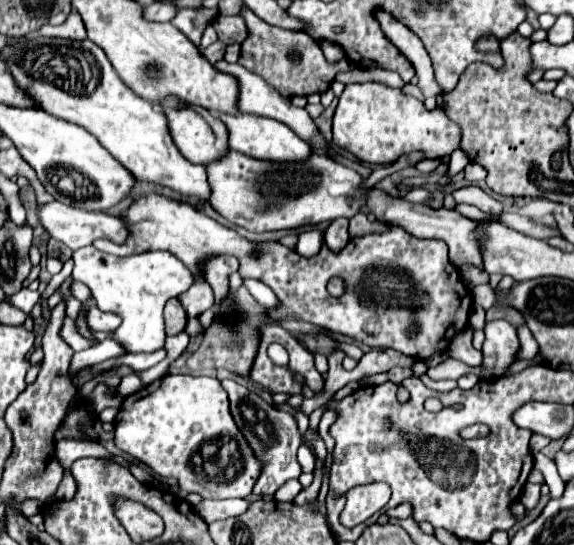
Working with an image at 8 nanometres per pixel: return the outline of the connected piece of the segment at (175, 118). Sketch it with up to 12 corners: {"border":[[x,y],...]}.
{"border":[[166,96],[160,108],[186,160],[208,164],[228,148],[208,110]]}

